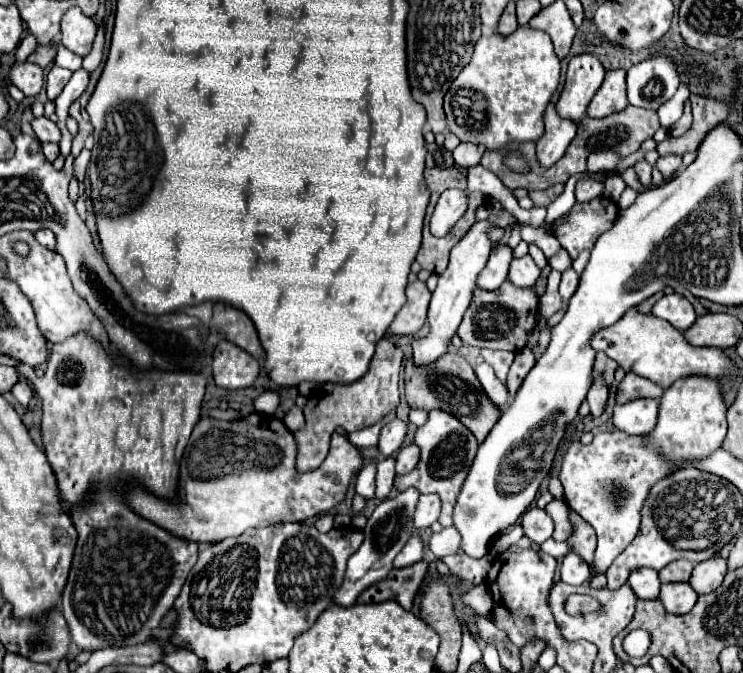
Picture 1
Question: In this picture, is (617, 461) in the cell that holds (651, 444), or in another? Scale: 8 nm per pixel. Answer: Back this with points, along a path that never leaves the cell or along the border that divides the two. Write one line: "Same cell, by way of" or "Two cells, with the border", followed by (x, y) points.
Same cell, by way of (637, 466), (621, 466)

